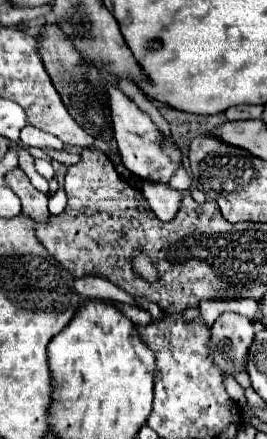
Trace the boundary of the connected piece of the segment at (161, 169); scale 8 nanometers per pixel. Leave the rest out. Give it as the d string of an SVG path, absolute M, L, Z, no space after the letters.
M104 81L104 91L108 93L110 117L114 125L114 139L118 143L118 153L122 157L124 167L134 175L144 177L146 181L168 183L168 179L180 165L180 159L182 159L180 149L172 141L166 141L162 133L156 129L156 125L152 123L152 119L144 111L140 111L138 105L128 95L124 95L116 85Z

